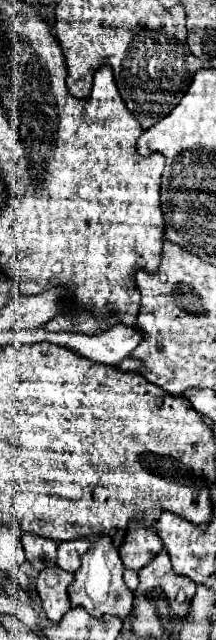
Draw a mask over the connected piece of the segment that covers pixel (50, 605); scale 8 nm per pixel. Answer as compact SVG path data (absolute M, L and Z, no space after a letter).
M50 567L40 571L36 579L36 593L42 599L42 607L46 611L46 617L52 623L58 623L64 613L70 609L68 599L68 585L74 581L72 573L64 573L58 567Z

